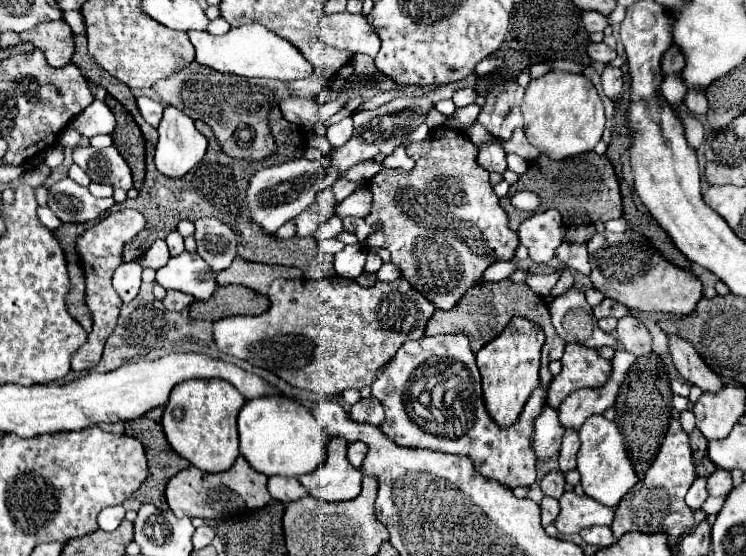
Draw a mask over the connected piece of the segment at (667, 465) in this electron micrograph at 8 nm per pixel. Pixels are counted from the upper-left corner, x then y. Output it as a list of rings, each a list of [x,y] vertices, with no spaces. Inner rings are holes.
[[[677,419],[669,421],[665,439],[653,459],[653,465],[645,473],[645,477],[623,497],[615,511],[615,521],[611,525],[615,539],[629,531],[639,533],[667,533],[669,539],[679,539],[687,535],[693,527],[693,511],[685,503],[685,493],[695,481],[695,465],[689,447],[689,435],[683,431]]]

